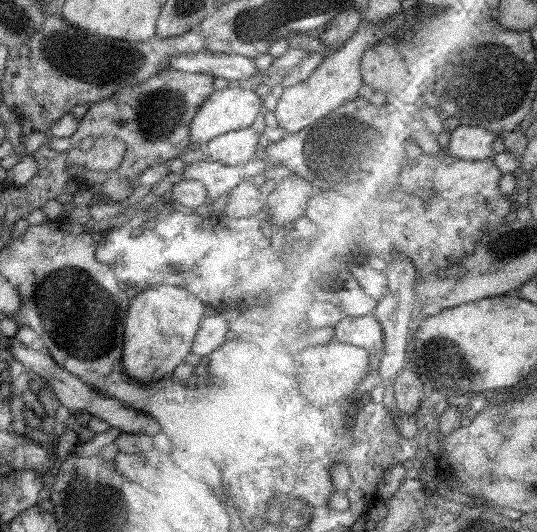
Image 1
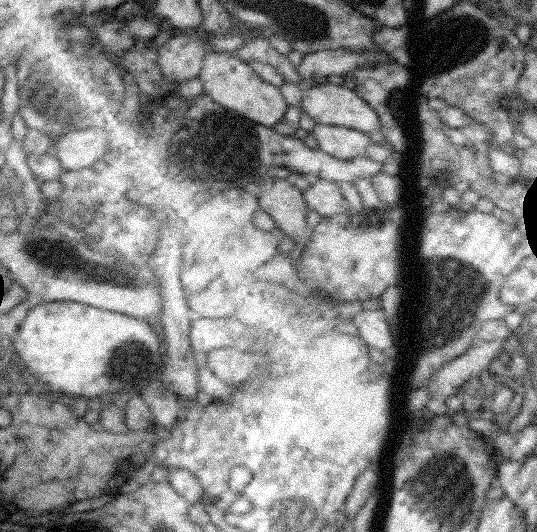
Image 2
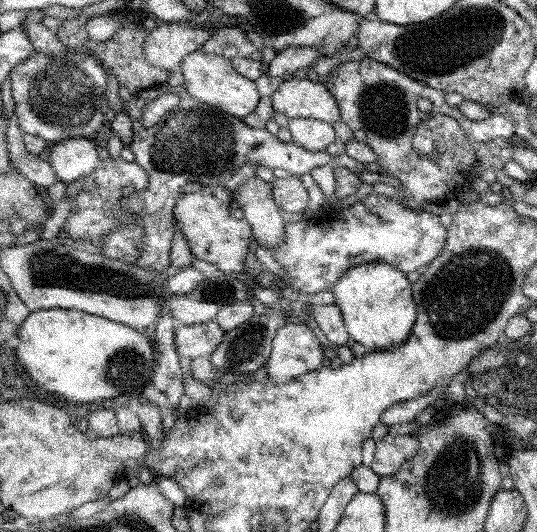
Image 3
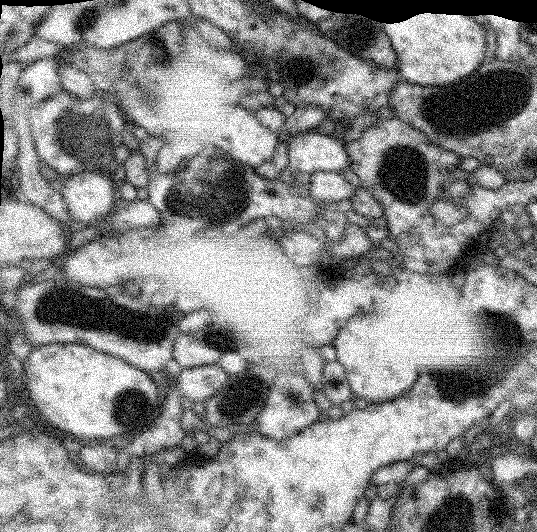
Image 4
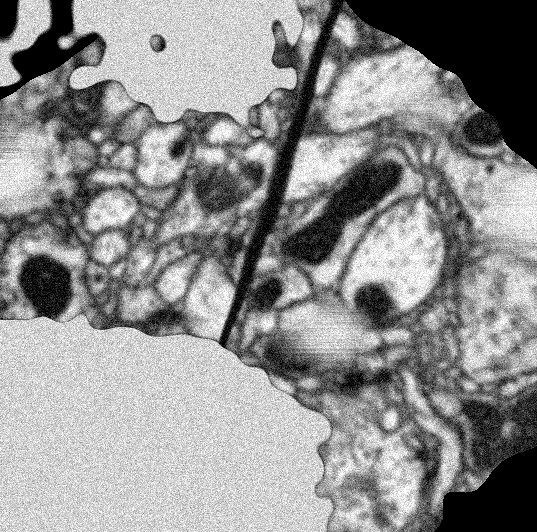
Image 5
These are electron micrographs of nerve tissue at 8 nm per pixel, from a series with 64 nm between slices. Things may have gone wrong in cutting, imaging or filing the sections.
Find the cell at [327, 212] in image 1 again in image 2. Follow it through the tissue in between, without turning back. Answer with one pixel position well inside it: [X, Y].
[239, 248]

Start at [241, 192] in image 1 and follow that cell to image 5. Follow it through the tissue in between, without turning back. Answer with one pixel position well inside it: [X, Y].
[173, 282]

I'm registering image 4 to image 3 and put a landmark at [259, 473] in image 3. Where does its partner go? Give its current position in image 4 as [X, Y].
[252, 522]

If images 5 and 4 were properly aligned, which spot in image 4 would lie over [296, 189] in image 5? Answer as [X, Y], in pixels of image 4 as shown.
[130, 275]

